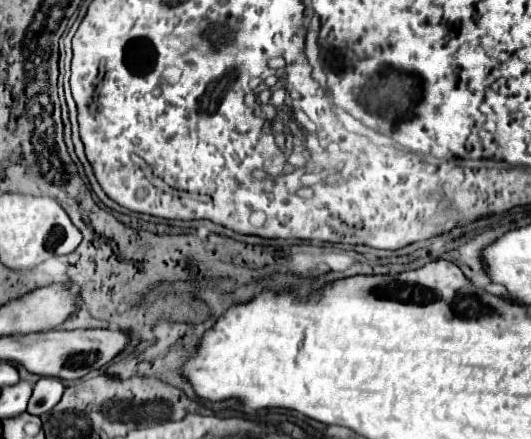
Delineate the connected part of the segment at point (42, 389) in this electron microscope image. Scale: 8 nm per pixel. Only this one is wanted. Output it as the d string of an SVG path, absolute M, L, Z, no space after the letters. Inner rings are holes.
M43 377L43 379L39 379L33 385L33 395L29 399L27 413L31 413L31 415L43 415L43 413L47 413L49 409L53 409L59 403L63 391L65 391L63 383L57 381L55 377Z

